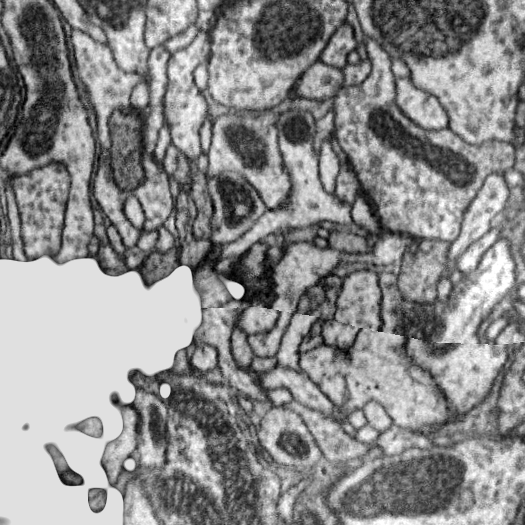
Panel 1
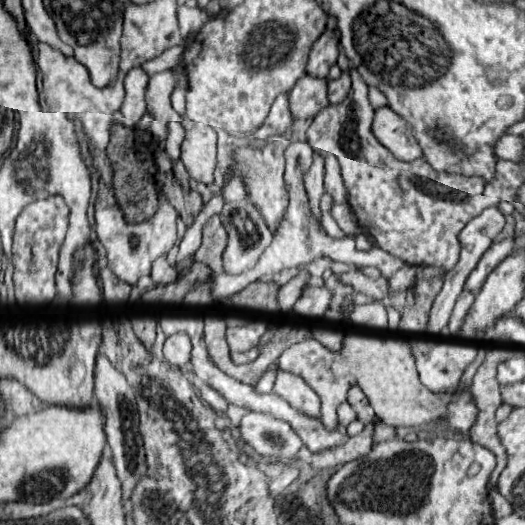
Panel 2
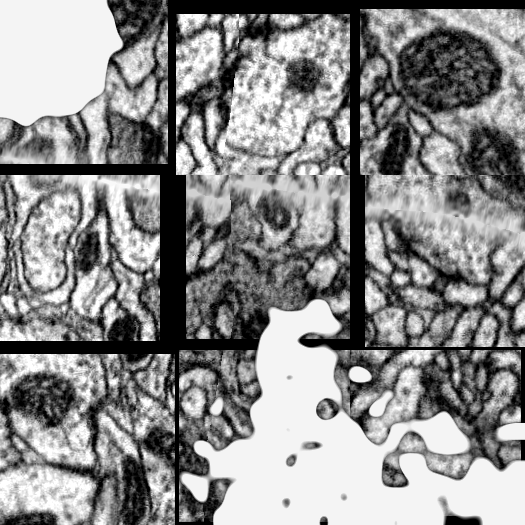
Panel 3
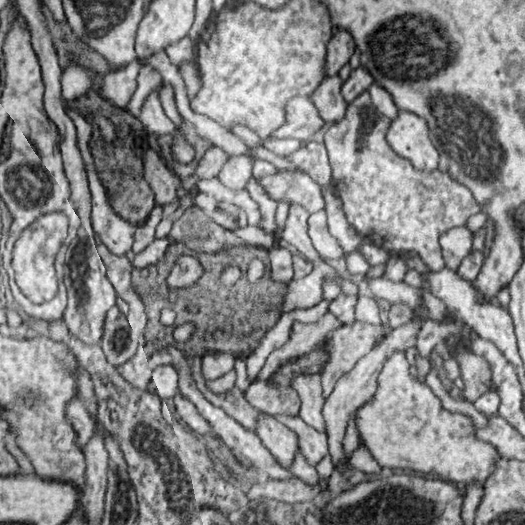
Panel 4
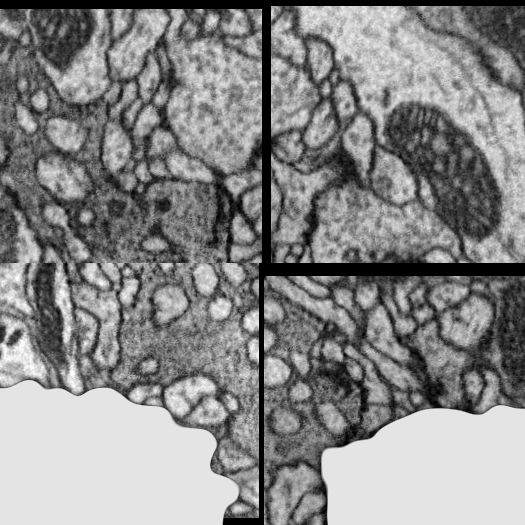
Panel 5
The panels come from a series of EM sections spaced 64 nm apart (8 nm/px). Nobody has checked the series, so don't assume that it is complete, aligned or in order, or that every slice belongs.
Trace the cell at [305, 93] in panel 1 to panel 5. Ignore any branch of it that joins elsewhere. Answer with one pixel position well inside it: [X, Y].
[323, 127]

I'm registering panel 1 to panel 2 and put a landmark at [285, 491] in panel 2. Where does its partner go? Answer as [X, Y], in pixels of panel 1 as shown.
[303, 493]

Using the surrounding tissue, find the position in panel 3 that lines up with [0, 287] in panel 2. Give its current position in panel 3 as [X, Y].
[11, 267]

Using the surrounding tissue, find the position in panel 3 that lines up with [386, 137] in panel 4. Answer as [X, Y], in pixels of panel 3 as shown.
[416, 158]

